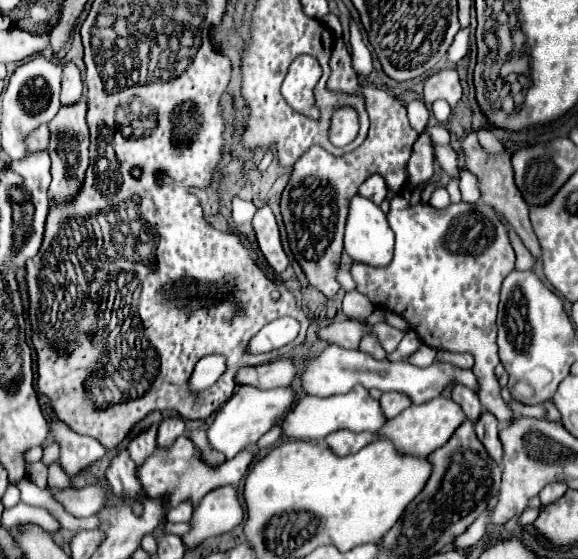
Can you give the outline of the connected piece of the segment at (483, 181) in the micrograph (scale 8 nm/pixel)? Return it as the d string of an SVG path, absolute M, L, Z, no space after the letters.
M476 135L472 137L466 137L460 141L460 151L464 155L464 165L478 175L478 189L480 189L480 199L484 203L488 203L490 207L494 207L510 225L512 229L518 233L518 237L524 241L524 245L530 249L530 253L540 259L540 245L536 241L536 235L532 233L532 225L530 225L530 219L528 219L528 205L524 203L518 187L514 185L514 173L512 173L512 165L510 165L510 153L504 151L496 157L488 157L480 145L478 145L478 139Z

